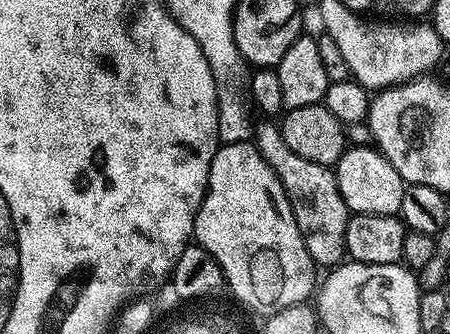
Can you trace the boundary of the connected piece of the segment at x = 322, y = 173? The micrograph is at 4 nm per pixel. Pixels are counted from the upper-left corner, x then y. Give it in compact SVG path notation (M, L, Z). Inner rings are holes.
M264 120L261 126L259 123L255 127L254 145L260 149L260 155L264 157L266 164L274 168L282 184L286 200L294 212L298 232L302 232L306 252L310 252L312 261L320 268L340 265L346 258L346 224L350 211L342 200L342 192L338 192L335 169L314 164L311 160L302 160L302 156L290 152L286 140L282 140L279 125L272 120Z

